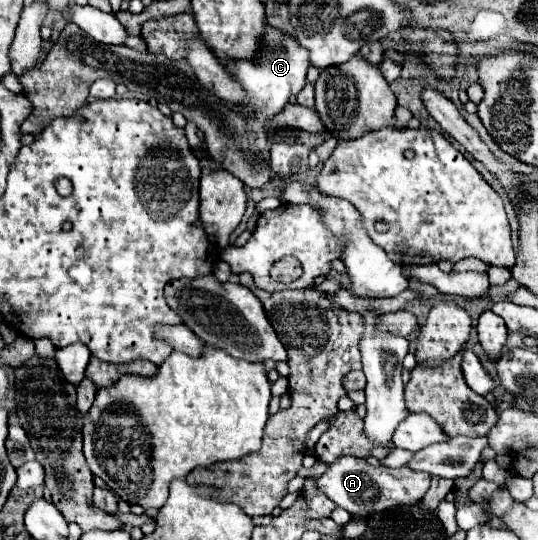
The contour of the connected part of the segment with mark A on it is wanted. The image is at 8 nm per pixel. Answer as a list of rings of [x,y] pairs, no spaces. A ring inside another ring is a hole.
[[[340,456],[336,462],[328,466],[328,470],[322,476],[316,476],[312,480],[316,488],[324,492],[336,506],[358,516],[368,516],[394,506],[416,504],[418,500],[422,500],[424,492],[430,486],[430,476],[426,476],[426,472],[414,472],[410,466],[374,468],[364,458],[354,456]]]

